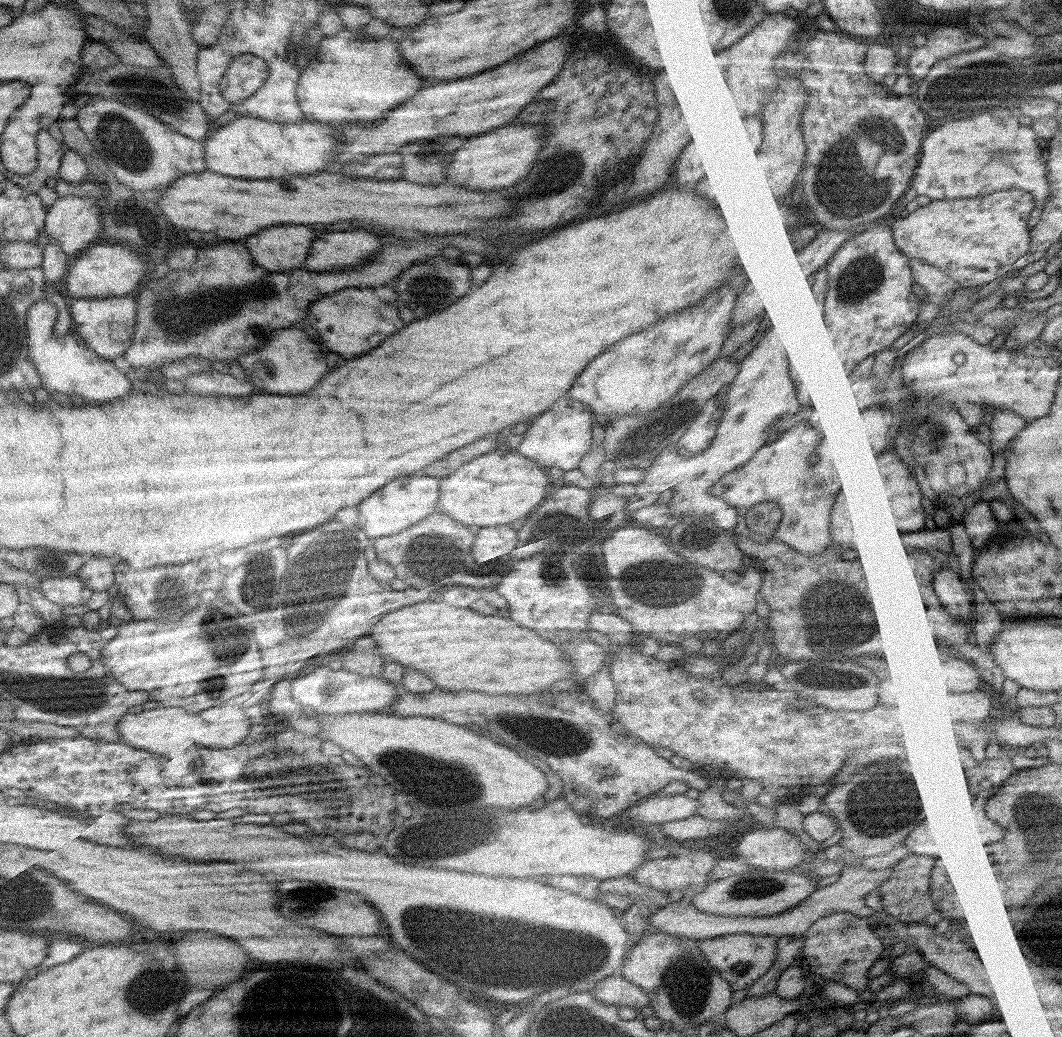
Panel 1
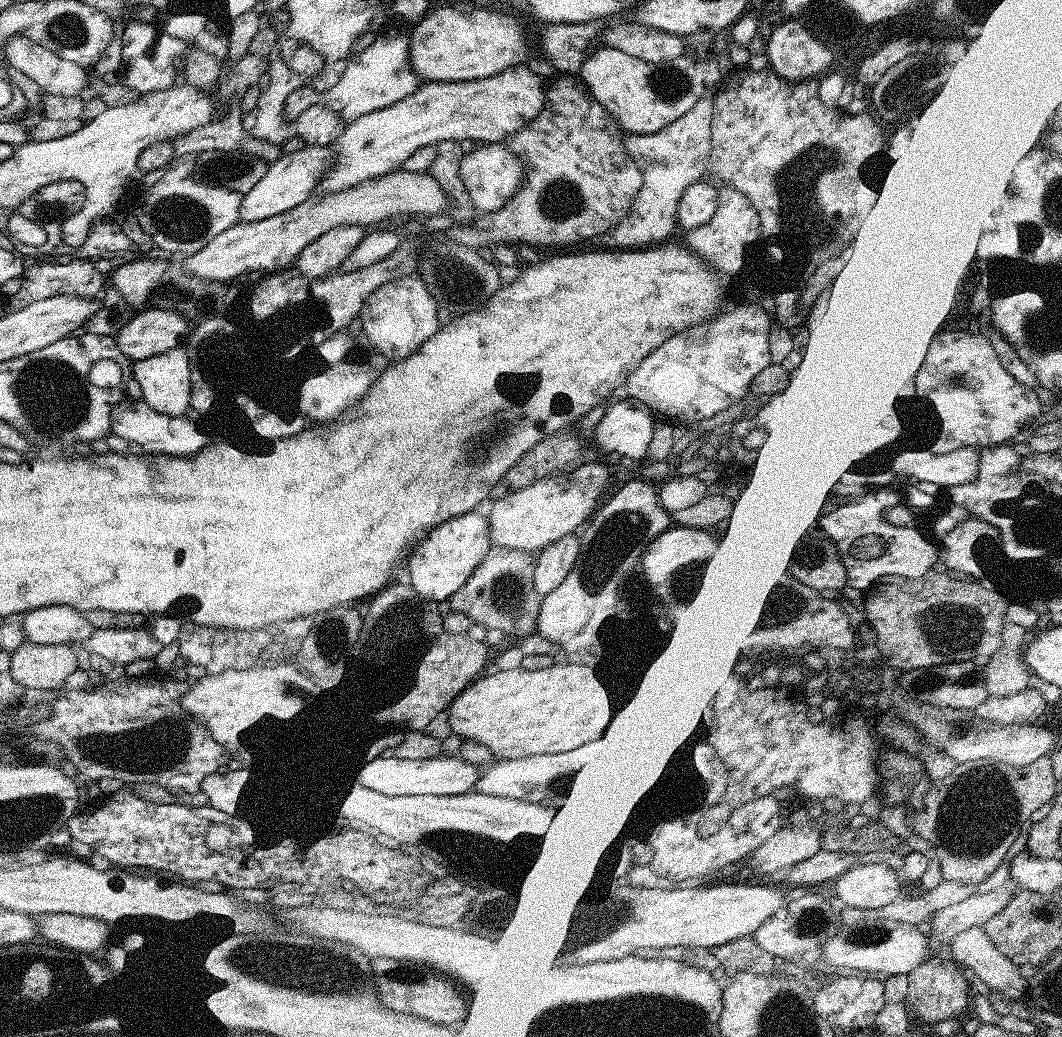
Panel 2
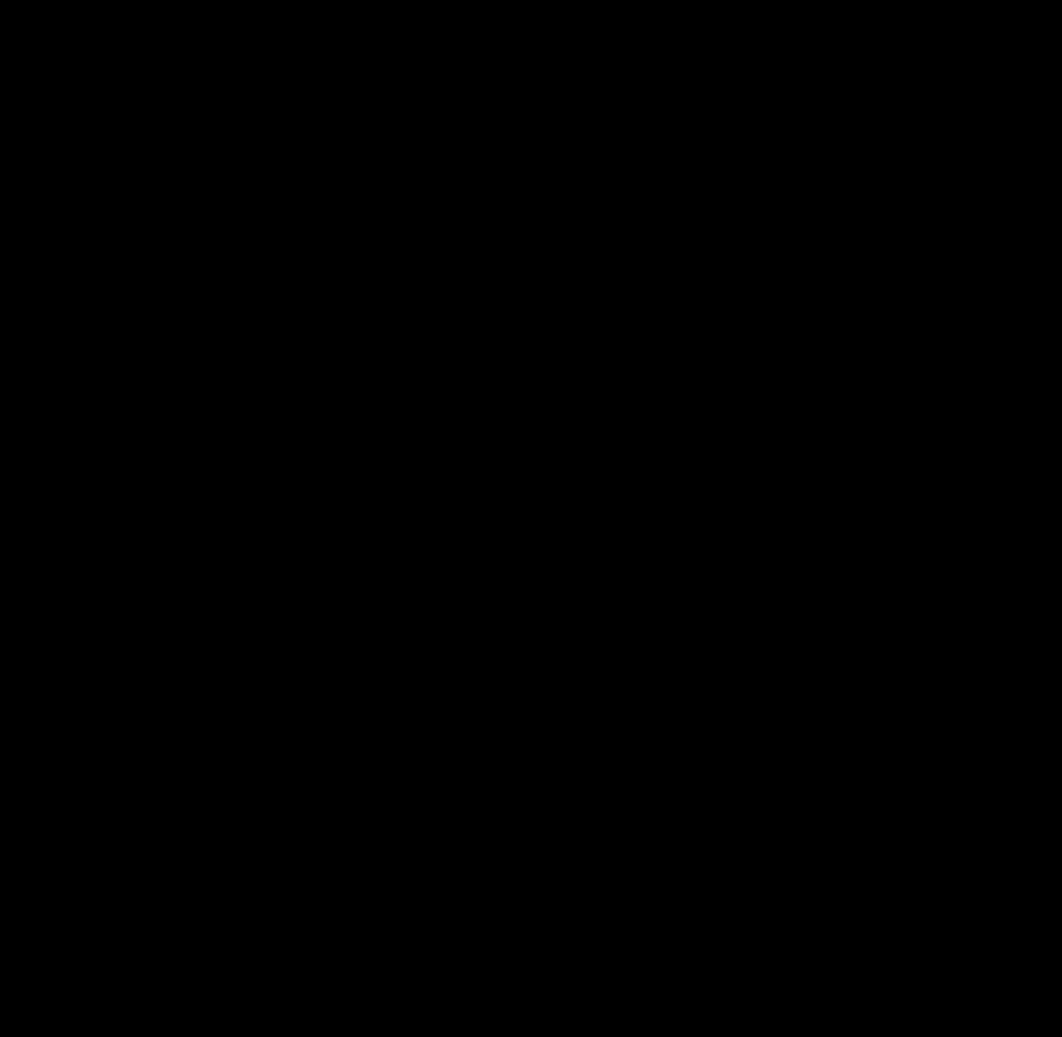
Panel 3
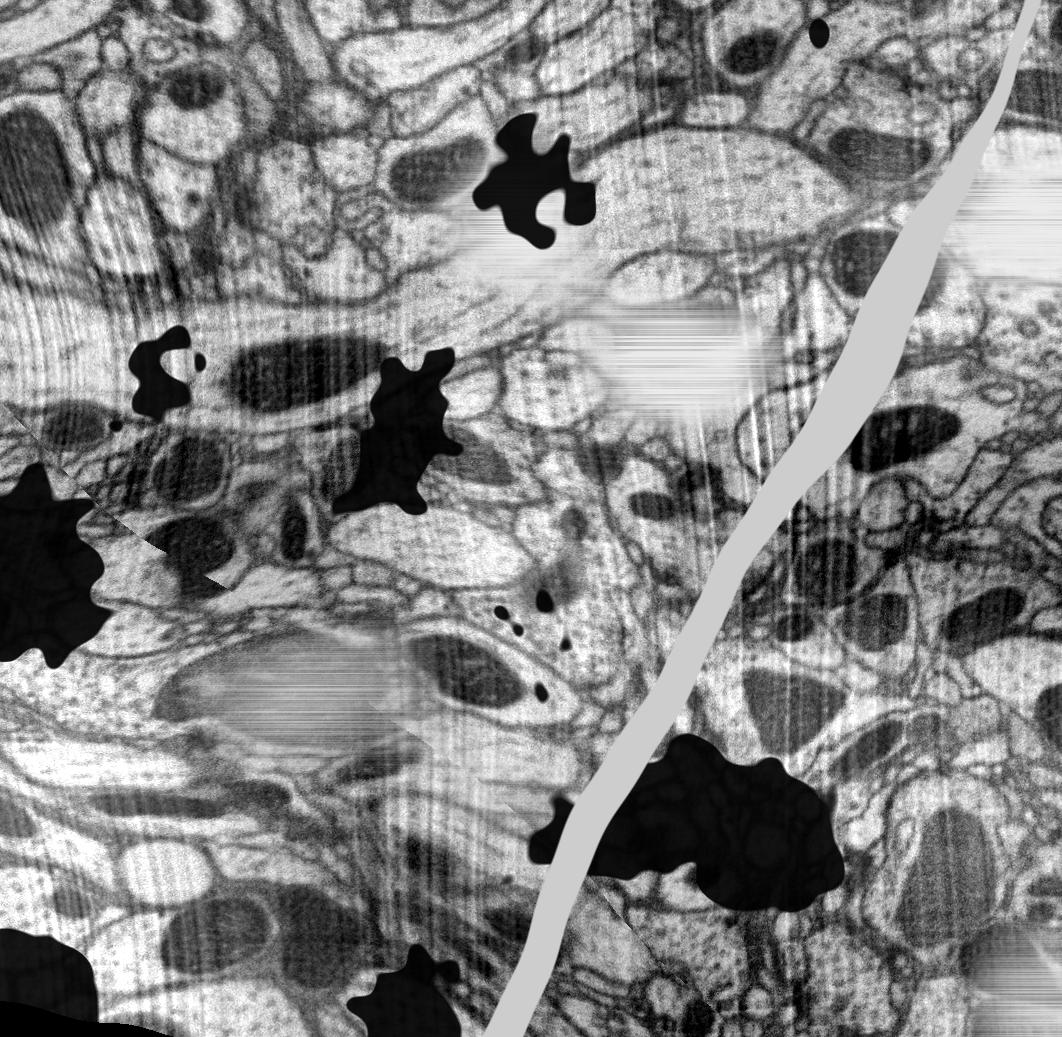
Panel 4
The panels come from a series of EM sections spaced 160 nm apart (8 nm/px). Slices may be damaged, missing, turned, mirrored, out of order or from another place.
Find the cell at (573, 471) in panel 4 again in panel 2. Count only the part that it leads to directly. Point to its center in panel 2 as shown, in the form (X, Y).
(556, 563)

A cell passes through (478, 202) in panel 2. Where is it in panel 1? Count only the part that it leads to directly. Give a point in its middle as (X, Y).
(499, 159)

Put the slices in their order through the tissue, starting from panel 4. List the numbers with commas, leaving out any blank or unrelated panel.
4, 1, 2

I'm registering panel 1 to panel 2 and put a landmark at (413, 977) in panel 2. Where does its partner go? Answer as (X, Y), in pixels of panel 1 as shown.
(353, 896)

